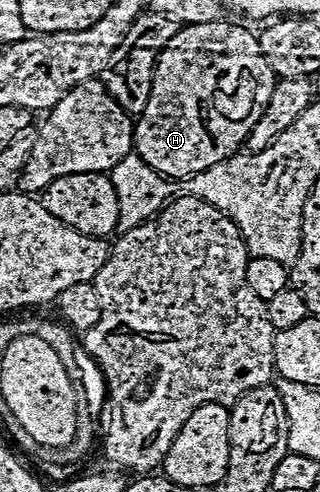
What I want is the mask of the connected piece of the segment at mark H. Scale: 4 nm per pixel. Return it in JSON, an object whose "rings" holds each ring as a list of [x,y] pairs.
{"rings":[[[228,19],[178,28],[157,57],[147,107],[135,121],[135,151],[143,163],[163,177],[188,179],[234,156],[248,142],[251,127],[255,127],[259,115],[263,115],[275,84],[275,75],[267,59],[263,59],[257,38],[256,32],[232,25]]]}

